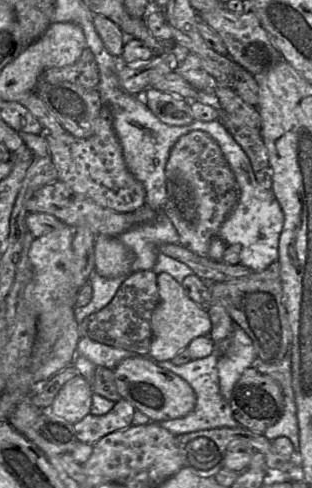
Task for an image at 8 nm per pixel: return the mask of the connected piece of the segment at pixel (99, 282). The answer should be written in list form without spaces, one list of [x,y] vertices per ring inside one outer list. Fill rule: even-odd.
[[[93,273],[88,282],[92,287],[92,297],[85,306],[75,309],[76,321],[81,323],[88,315],[108,305],[125,278],[125,275],[107,278]]]

